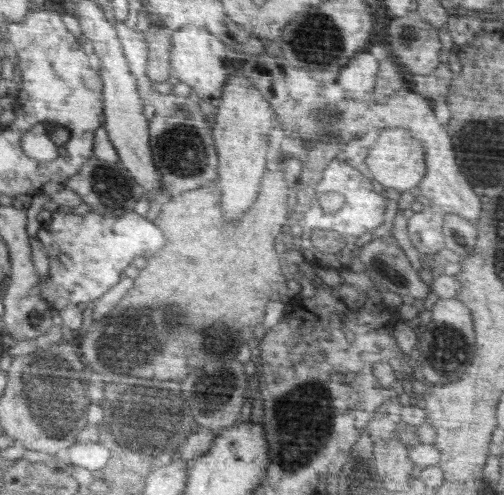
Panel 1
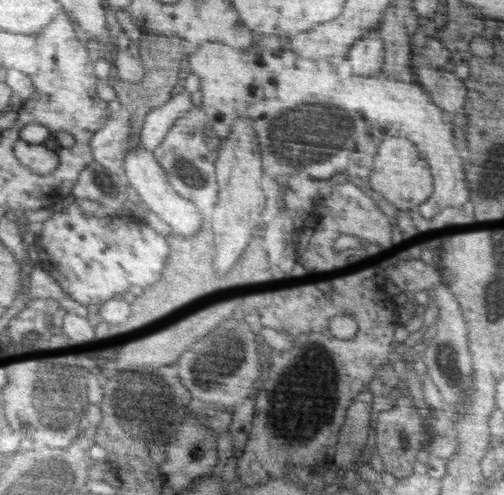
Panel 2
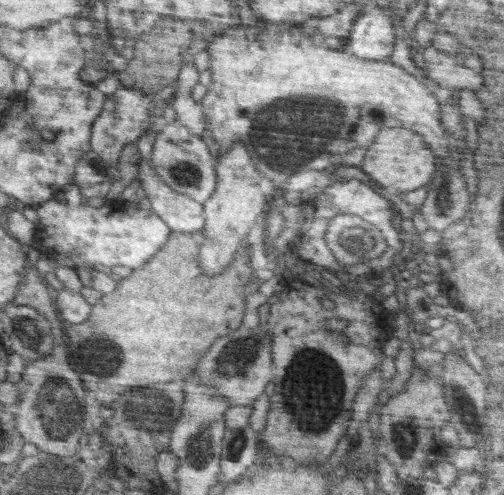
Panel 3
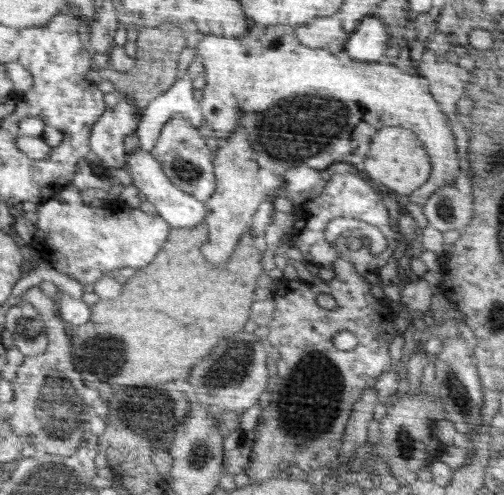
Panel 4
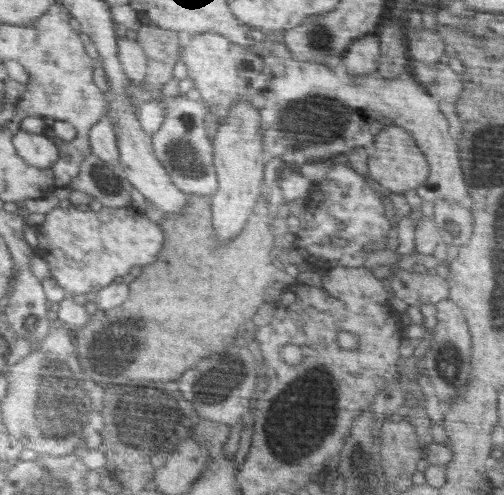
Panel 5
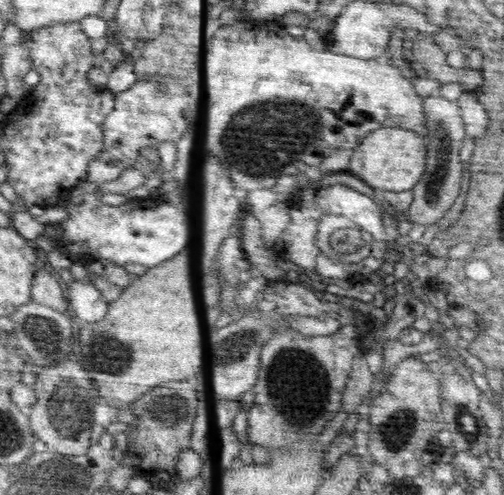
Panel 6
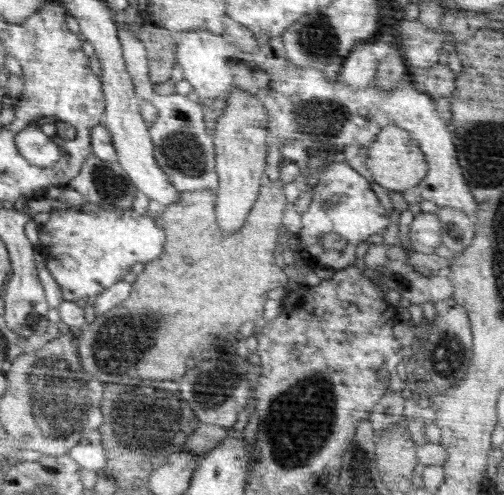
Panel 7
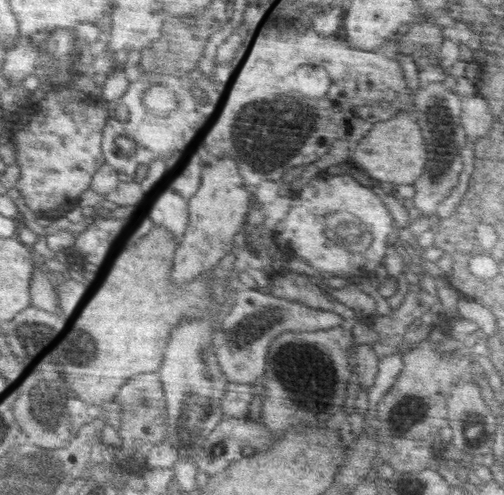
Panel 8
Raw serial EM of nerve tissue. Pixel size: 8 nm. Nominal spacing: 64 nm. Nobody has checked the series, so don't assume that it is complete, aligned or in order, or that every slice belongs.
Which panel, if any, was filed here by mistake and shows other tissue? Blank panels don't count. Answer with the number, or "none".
none

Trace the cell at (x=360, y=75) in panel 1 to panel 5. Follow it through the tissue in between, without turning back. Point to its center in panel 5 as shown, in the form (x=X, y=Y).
(x=364, y=56)

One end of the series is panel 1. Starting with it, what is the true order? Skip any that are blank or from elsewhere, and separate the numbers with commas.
1, 7, 5, 2, 4, 3, 6, 8

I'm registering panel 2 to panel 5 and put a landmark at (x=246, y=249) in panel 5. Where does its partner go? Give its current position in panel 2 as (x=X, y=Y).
(x=251, y=267)

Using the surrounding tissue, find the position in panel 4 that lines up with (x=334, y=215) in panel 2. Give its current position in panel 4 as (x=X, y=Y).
(x=330, y=200)

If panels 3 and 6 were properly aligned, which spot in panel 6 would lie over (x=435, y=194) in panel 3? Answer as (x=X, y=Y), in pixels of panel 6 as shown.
(x=424, y=195)

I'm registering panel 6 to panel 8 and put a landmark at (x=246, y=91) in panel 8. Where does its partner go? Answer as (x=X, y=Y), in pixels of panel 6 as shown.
(x=237, y=99)

